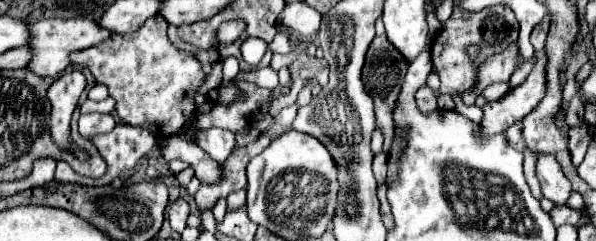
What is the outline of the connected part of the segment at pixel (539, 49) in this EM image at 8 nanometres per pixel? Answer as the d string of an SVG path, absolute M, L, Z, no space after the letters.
M544 19L544 23L540 23L540 25L536 25L536 27L532 29L530 43L534 45L534 51L536 51L536 55L544 55L544 41L546 41L548 27L550 27L550 19Z

